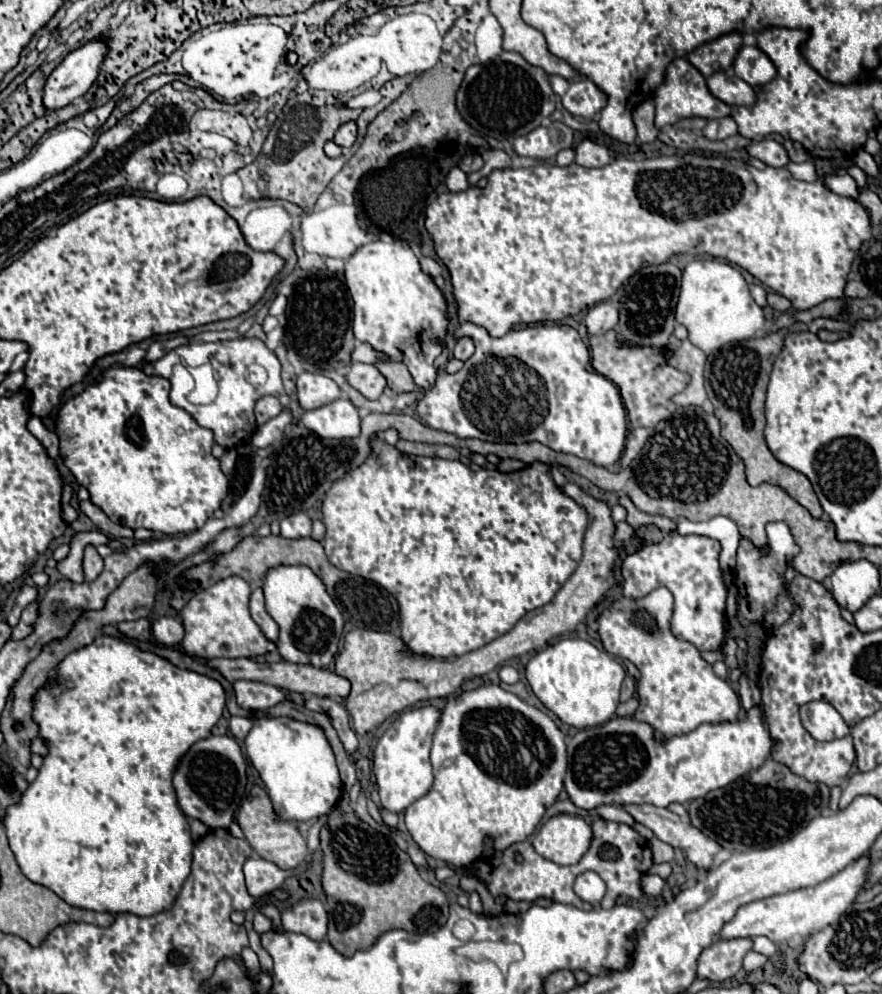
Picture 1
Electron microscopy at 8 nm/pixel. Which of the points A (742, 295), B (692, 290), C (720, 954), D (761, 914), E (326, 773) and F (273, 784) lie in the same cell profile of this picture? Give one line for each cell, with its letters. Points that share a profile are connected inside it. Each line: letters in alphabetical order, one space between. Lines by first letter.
A B
C
D
E F

